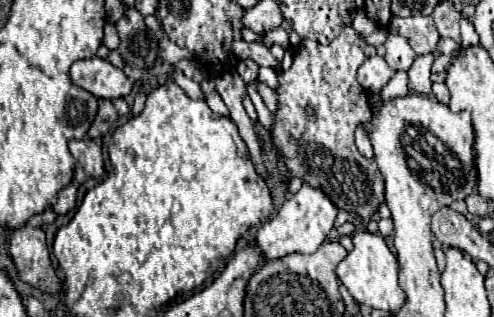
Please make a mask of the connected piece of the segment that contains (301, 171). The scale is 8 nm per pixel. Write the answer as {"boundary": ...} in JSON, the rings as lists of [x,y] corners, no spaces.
{"boundary":[[[345,26],[339,38],[327,46],[303,40],[291,68],[279,72],[277,110],[269,134],[275,150],[283,156],[279,162],[291,176],[321,190],[339,210],[369,220],[385,202],[385,184],[375,160],[365,158],[353,138],[355,128],[373,116],[369,94],[357,82],[357,68],[363,60],[363,40],[351,26]]]}

